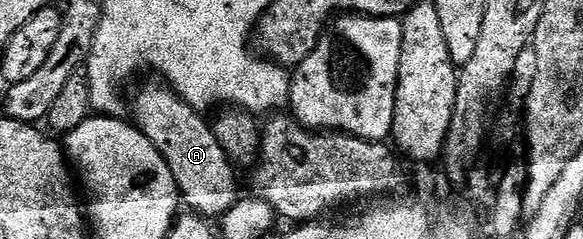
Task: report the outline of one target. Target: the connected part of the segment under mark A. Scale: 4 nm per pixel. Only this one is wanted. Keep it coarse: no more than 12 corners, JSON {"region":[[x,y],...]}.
{"region":[[164,83],[130,101],[183,204],[220,219],[237,170],[205,114]]}

